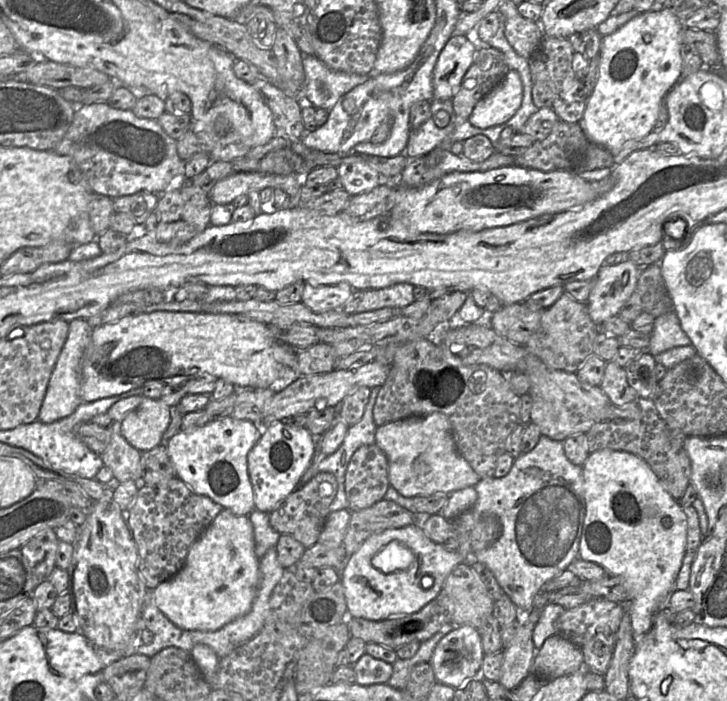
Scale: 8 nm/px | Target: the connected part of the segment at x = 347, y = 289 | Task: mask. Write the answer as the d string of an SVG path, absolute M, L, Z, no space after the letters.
M347 282L334 285L305 283L301 303L314 312L340 310L354 292Z

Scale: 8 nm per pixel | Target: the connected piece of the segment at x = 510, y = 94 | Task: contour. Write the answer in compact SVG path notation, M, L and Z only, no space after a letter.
M510 70L503 81L475 105L468 121L480 129L501 125L512 118L521 102L520 76Z

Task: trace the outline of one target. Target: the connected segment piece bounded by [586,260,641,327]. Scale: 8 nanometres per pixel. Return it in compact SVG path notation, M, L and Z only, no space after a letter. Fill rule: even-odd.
M629 260L600 268L586 301L589 315L598 327L608 318L618 315L635 291L640 270Z

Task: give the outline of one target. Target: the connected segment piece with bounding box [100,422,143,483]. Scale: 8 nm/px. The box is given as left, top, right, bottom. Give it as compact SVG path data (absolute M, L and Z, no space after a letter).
M113 422L110 442L100 455L105 466L113 472L120 483L125 481L141 481L143 476L142 452L137 450L119 432L120 424Z

